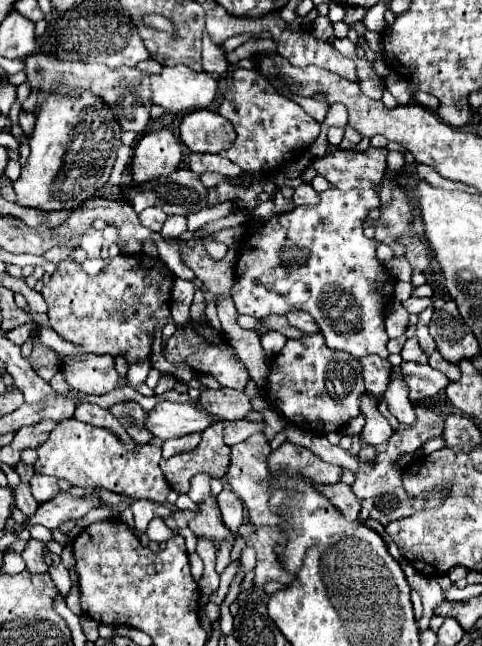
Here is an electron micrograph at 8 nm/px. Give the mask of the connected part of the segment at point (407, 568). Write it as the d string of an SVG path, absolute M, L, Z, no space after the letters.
M400 559L400 567L402 567L402 571L404 571L404 575L406 575L408 583L410 583L410 587L414 591L418 591L420 597L422 597L424 615L422 615L422 619L418 623L420 623L420 629L424 629L424 627L428 627L428 623L430 623L432 615L434 615L434 607L444 601L442 589L440 589L440 585L438 585L438 581L434 577L420 575L406 559Z

